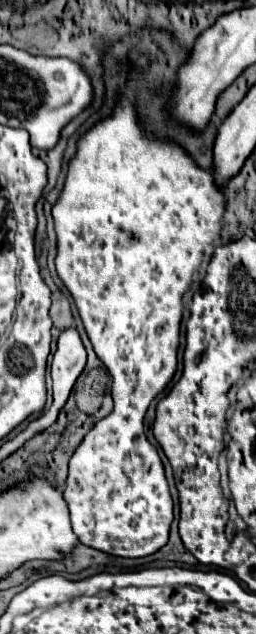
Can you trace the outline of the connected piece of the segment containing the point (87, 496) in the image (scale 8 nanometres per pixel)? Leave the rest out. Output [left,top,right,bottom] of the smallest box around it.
[53,102,223,558]

